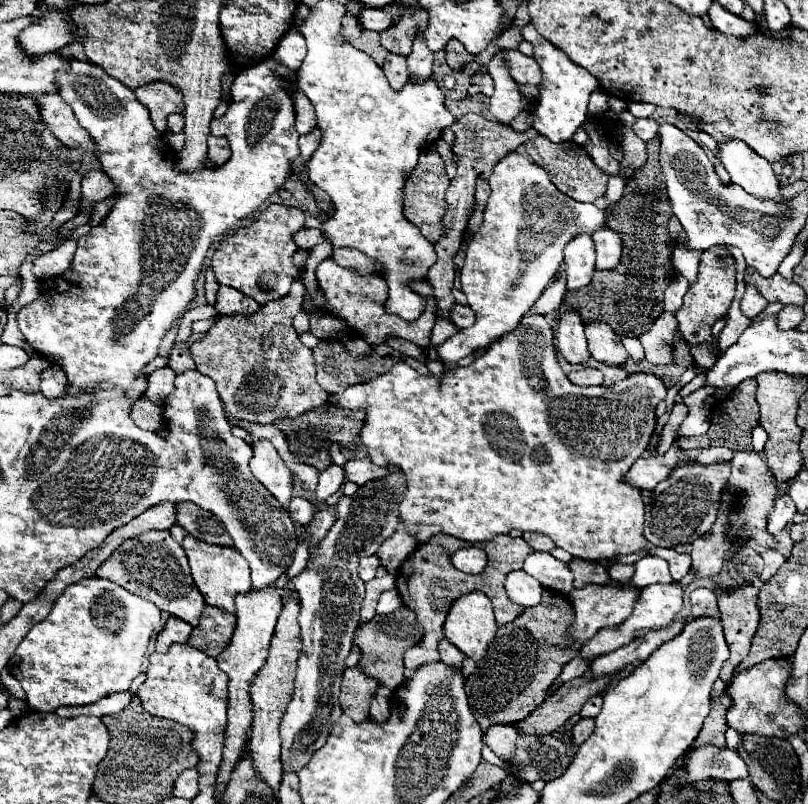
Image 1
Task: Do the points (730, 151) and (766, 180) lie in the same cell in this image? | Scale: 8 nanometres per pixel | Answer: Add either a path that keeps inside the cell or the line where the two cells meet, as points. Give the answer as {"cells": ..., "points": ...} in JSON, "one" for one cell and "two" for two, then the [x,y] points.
{"cells":"one","points":[[749,168]]}

